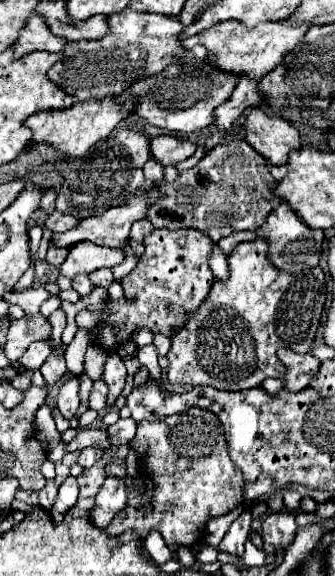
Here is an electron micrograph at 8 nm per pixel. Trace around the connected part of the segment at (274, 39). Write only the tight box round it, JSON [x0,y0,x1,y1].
[184,20,310,78]

